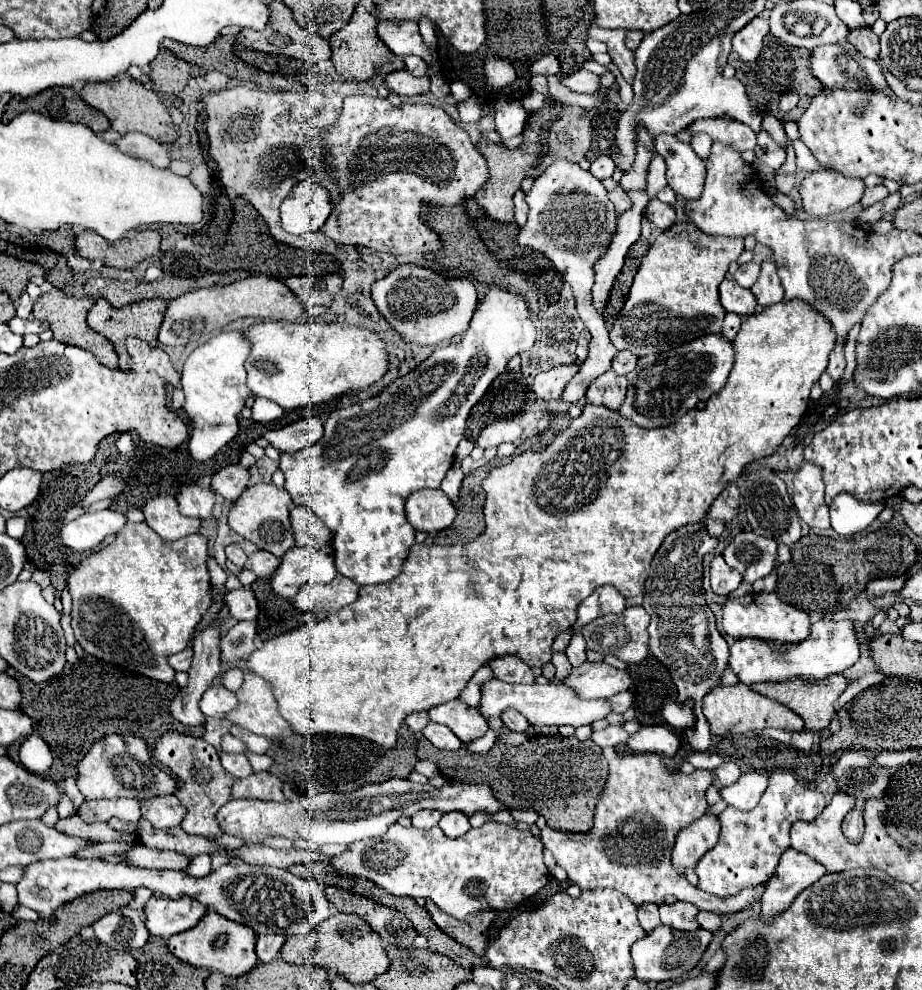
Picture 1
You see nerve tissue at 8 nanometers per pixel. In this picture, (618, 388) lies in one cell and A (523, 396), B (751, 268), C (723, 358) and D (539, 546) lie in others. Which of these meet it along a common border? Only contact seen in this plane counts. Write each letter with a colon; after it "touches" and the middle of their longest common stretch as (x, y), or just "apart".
A: apart
B: apart
C: touches (625, 392)
D: touches (600, 405)

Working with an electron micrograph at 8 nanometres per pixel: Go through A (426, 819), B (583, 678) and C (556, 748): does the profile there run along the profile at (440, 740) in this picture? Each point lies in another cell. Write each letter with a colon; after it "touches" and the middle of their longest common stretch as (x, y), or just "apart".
A: apart
B: apart
C: touches (438, 748)

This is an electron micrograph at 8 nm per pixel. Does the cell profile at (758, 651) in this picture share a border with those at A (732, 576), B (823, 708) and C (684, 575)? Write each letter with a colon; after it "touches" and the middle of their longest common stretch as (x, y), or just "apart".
A: apart
B: touches (796, 677)
C: touches (728, 656)

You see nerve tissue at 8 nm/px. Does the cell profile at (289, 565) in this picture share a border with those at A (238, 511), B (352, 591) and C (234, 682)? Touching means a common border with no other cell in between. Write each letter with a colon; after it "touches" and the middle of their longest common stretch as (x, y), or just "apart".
A: touches (287, 551)
B: touches (314, 582)
C: apart

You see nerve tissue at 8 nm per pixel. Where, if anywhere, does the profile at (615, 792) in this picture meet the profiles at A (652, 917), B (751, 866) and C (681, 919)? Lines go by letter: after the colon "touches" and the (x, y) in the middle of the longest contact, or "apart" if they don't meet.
A: touches (648, 903)
B: touches (729, 897)
C: touches (690, 903)

